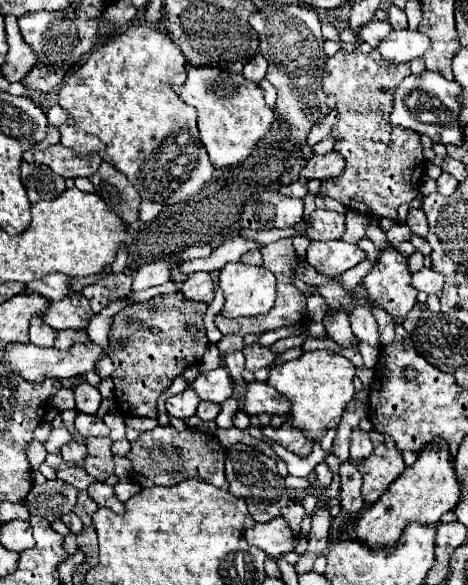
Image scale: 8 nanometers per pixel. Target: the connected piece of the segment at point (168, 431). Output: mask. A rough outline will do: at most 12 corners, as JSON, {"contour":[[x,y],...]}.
{"contour":[[199,430],[141,432],[127,458],[141,488],[227,488],[225,450]]}

